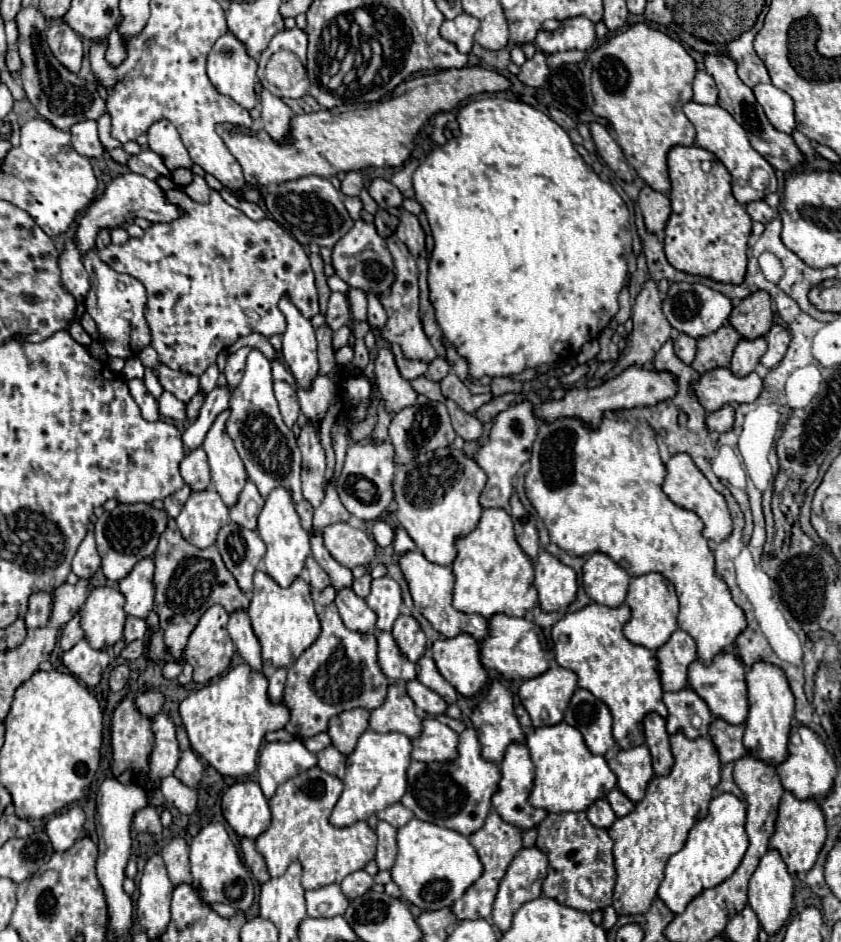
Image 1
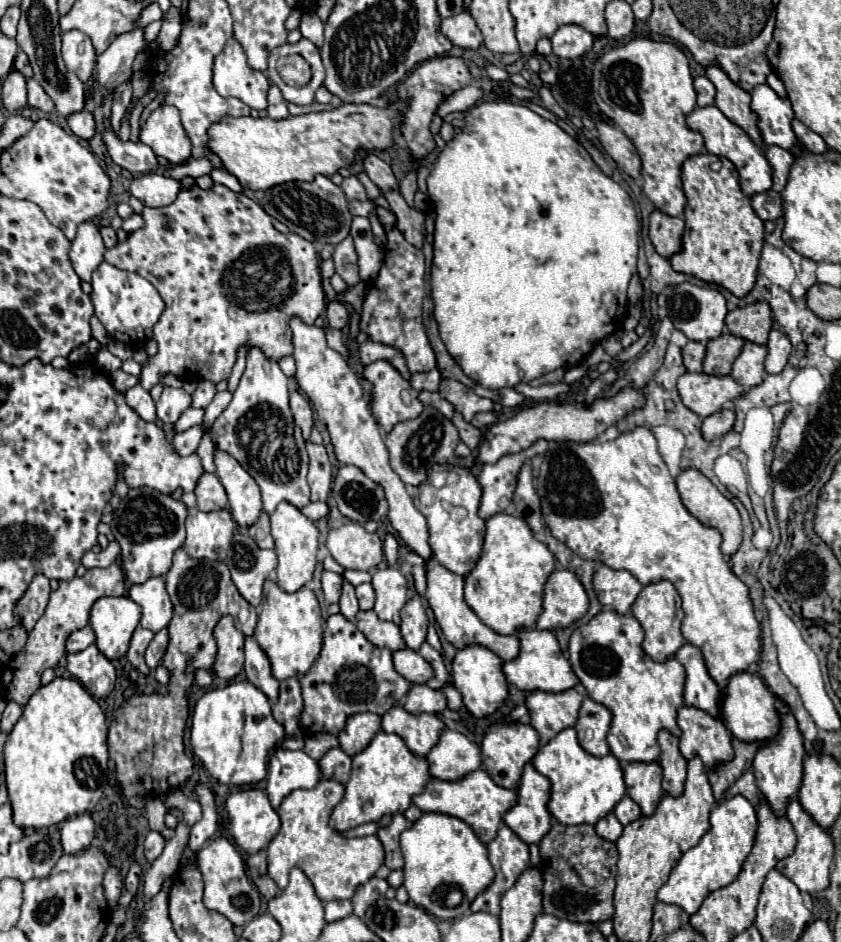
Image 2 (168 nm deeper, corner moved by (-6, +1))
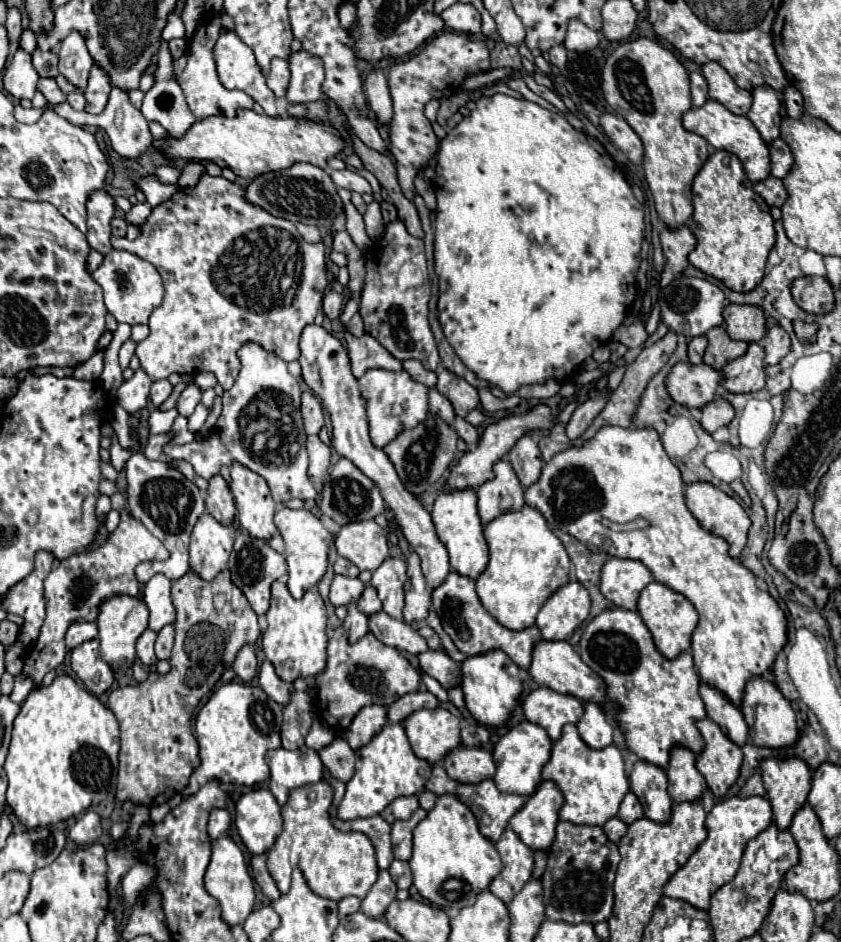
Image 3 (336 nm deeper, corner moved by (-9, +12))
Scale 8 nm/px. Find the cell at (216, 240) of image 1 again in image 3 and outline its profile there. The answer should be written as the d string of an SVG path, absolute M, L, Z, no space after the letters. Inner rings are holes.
M207 173L195 187L179 189L169 201L153 207L135 241L111 237L111 245L149 261L163 277L165 299L149 317L149 337L137 343L135 349L141 369L153 381L165 379L171 373L197 375L209 371L227 391L239 373L235 355L249 341L273 351L287 363L299 359L301 331L313 323L327 287L325 243L307 243L291 221L249 205L243 199L241 187L225 177L211 177Z

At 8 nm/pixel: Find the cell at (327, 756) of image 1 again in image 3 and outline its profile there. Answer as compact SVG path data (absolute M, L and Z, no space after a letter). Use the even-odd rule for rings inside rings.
M337 737L331 745L321 749L319 757L335 779L339 779L343 783L347 783L351 779L351 775L355 771L355 751L347 745L347 741L343 737Z

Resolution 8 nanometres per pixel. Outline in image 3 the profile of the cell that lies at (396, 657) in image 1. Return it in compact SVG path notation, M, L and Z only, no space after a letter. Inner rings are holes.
M439 651L421 653L419 655L419 665L427 675L437 679L443 685L445 691L453 689L459 683L461 665L455 663L453 659L449 659L445 653L439 653Z

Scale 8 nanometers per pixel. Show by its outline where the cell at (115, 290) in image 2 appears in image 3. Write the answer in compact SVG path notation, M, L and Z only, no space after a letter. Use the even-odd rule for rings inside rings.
M119 249L109 251L103 257L103 263L93 271L93 279L103 287L105 305L119 323L129 323L129 325L147 323L151 311L159 307L163 301L163 281L157 269L129 251L119 251Z

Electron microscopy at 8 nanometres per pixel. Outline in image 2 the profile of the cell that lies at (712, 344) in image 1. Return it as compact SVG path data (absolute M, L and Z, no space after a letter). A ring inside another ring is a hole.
M724 332L722 336L710 340L706 344L704 372L706 374L714 374L714 376L730 374L732 362L740 354L742 346L744 346L744 340L738 338L738 336L734 336L734 334L730 334L730 332Z

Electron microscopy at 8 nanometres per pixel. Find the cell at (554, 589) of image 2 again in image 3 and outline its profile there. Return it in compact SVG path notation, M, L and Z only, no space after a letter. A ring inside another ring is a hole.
M571 581L555 591L541 607L537 627L543 639L569 639L573 631L589 617L591 599L579 581Z

